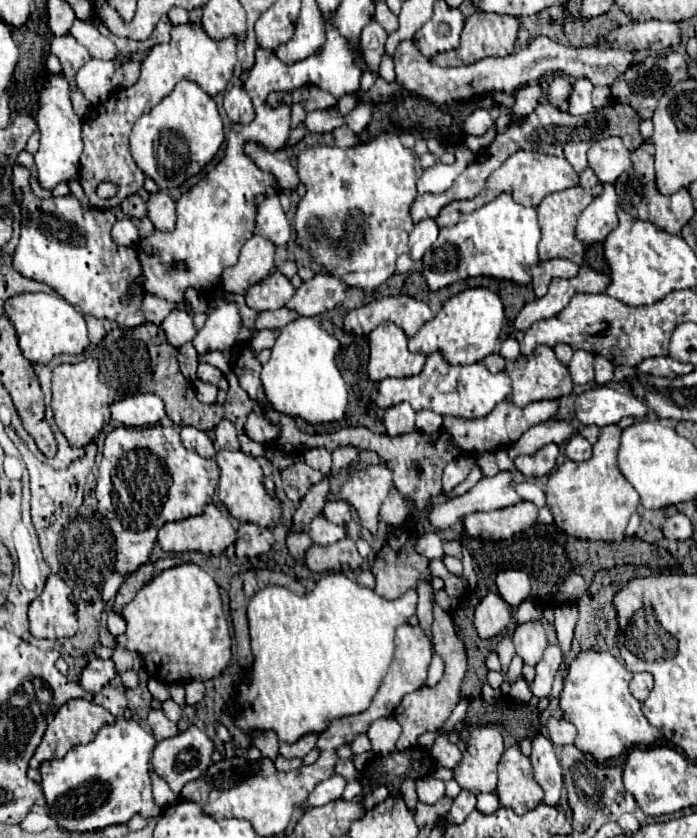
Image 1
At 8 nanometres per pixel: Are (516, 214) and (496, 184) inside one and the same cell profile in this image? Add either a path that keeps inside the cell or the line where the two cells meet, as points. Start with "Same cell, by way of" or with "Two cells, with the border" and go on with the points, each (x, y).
Two cells, with the border (468, 213), (479, 209), (485, 203), (494, 201), (501, 193), (508, 193), (513, 197), (513, 201), (519, 205), (536, 208)

